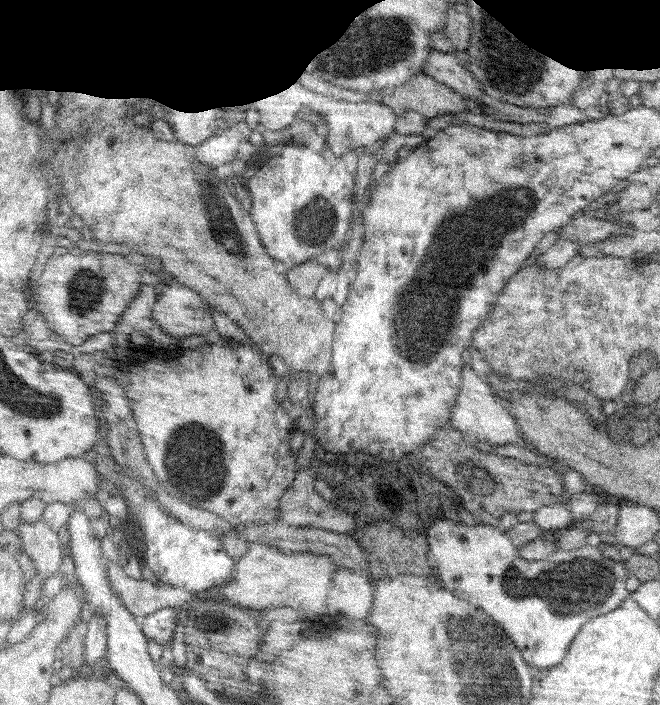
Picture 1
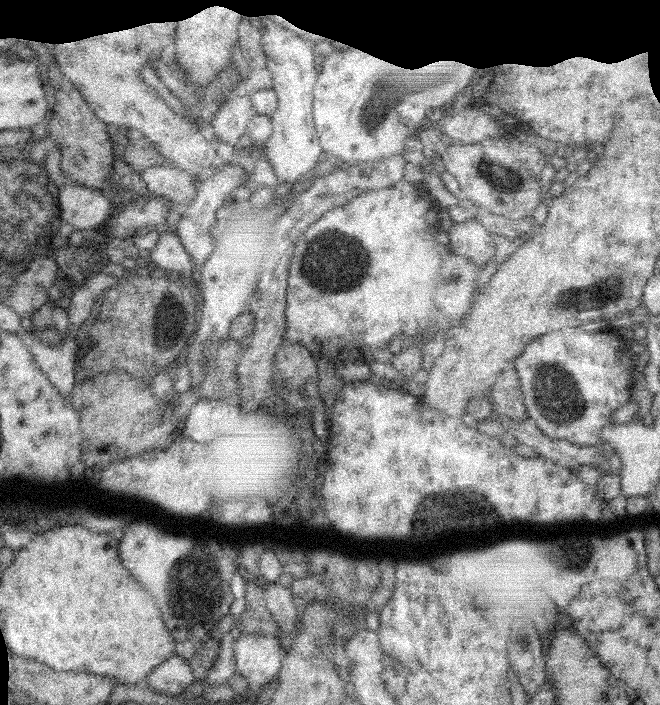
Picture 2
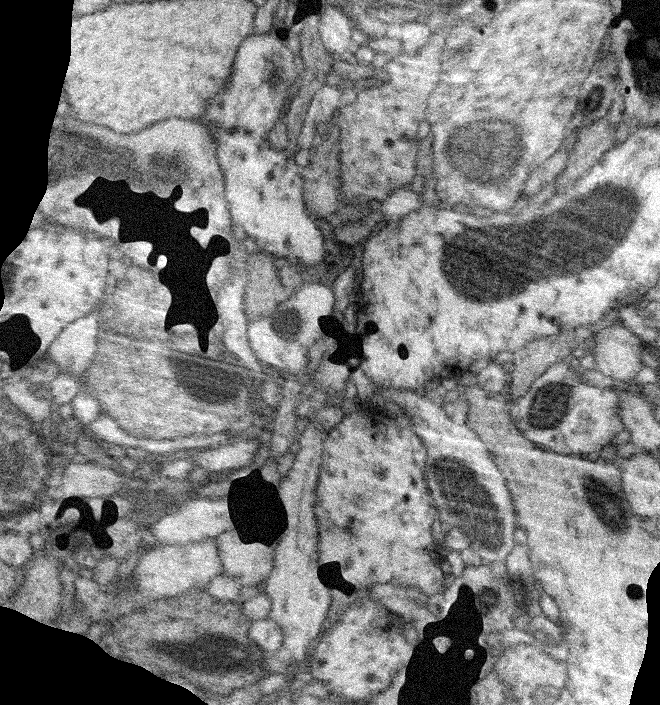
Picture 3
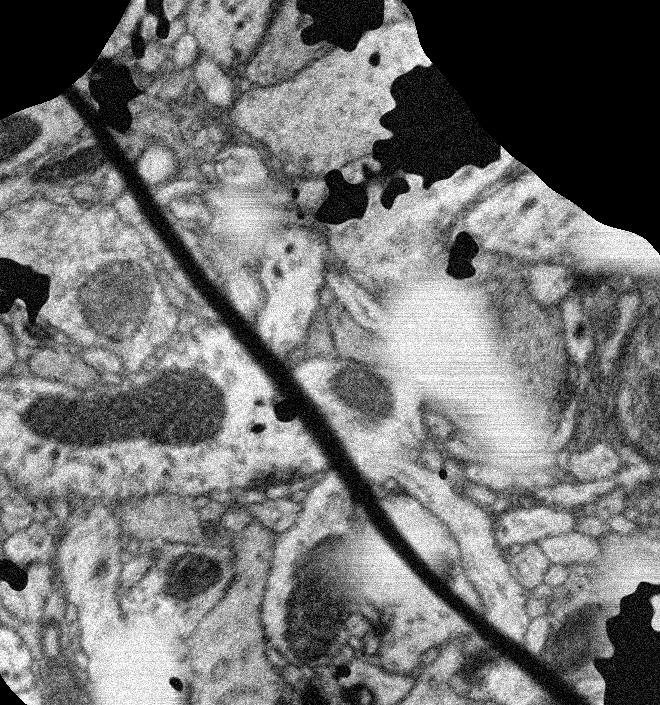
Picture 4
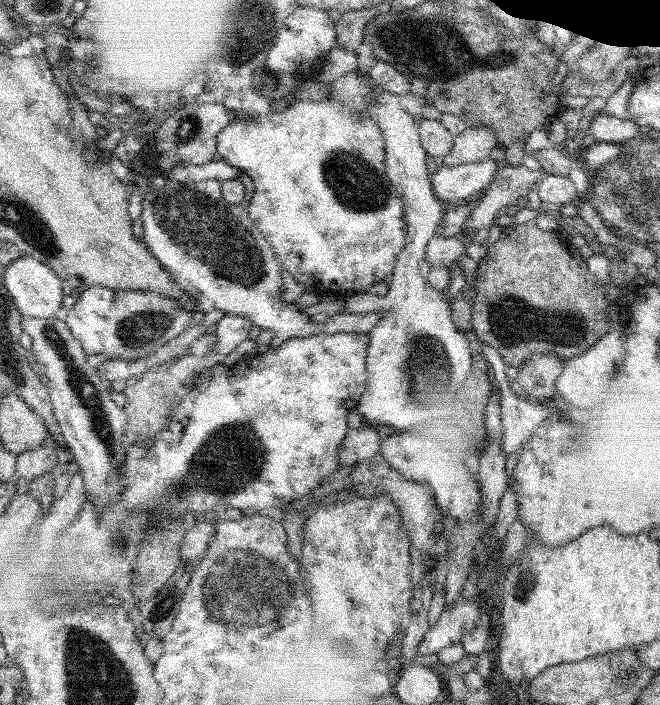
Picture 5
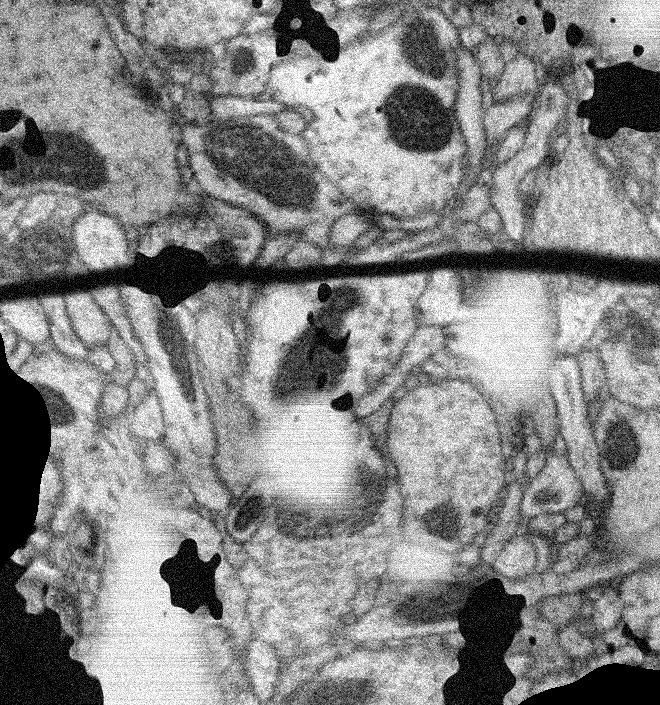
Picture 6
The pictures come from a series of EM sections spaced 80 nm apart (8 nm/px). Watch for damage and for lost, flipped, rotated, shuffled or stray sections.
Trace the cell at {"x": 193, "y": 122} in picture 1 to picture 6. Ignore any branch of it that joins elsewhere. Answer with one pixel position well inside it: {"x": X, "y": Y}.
{"x": 102, "y": 245}

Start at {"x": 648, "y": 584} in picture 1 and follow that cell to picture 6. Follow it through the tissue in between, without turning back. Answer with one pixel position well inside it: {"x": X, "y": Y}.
{"x": 606, "y": 610}

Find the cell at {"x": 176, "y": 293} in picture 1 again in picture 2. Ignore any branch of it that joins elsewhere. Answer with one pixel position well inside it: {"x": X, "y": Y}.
{"x": 470, "y": 238}

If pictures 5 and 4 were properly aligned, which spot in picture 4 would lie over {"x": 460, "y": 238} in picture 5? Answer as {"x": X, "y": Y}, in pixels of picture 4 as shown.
{"x": 486, "y": 481}

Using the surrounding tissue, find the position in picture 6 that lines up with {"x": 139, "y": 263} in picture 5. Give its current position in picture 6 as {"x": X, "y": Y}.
{"x": 193, "y": 203}

